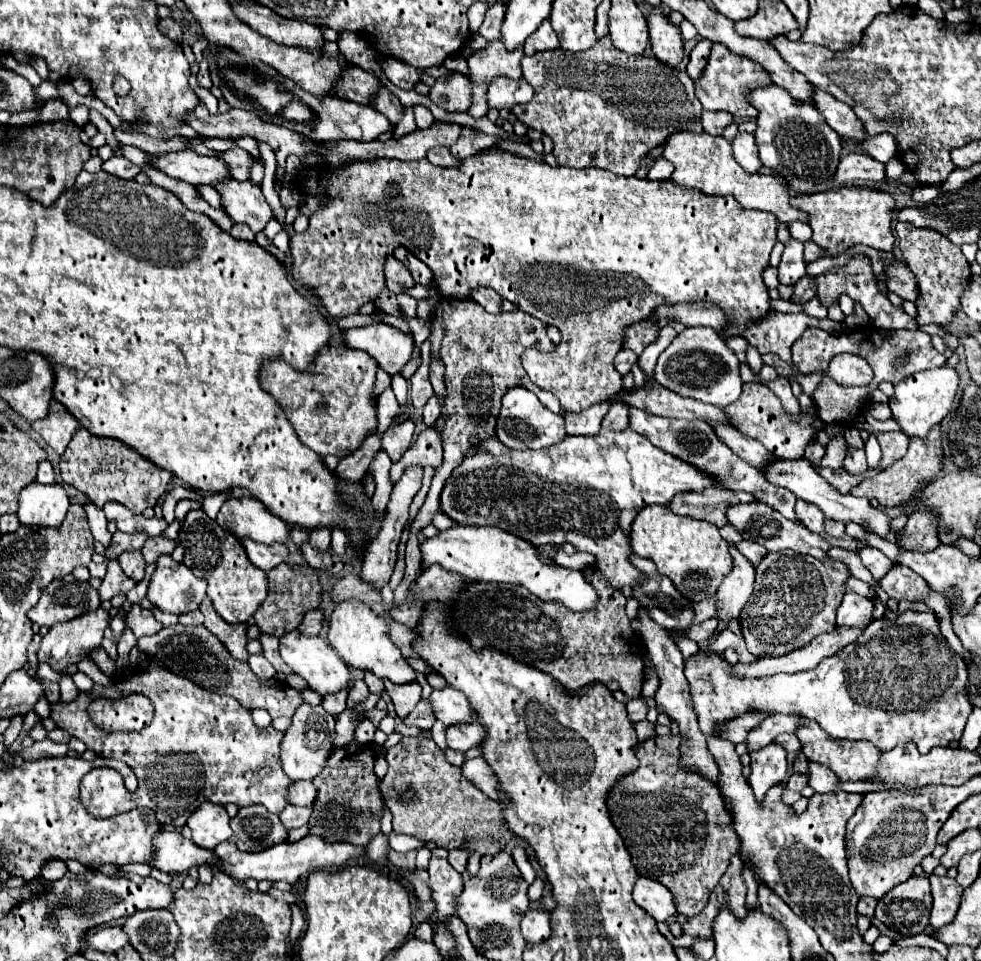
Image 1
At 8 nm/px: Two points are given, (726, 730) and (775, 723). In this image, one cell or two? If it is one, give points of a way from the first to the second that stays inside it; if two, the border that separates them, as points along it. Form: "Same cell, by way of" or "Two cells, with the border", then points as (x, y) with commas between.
Two cells, with the border (745, 741), (746, 738), (748, 738), (748, 734), (754, 728), (756, 728), (756, 726), (759, 726), (760, 722), (763, 722), (769, 715)

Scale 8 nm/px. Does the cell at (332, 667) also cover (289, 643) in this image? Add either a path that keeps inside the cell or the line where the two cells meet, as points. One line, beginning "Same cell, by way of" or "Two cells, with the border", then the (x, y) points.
Same cell, by way of (312, 653)

